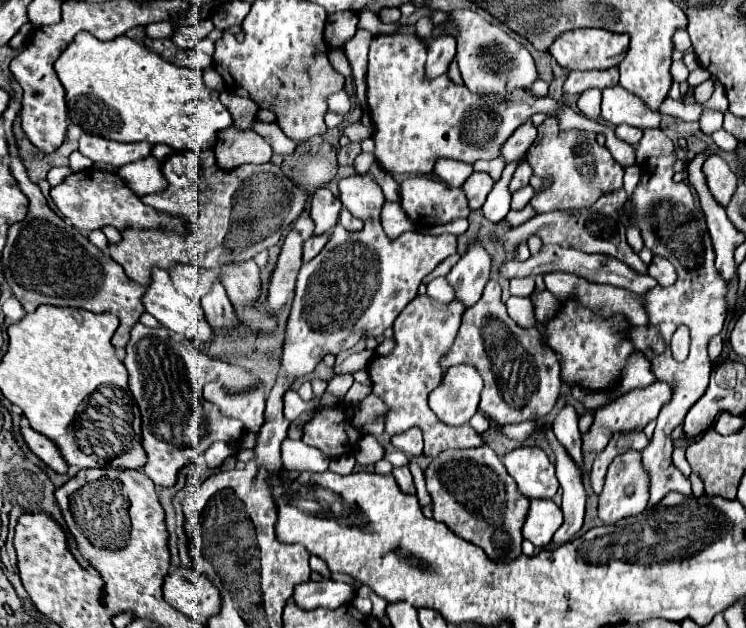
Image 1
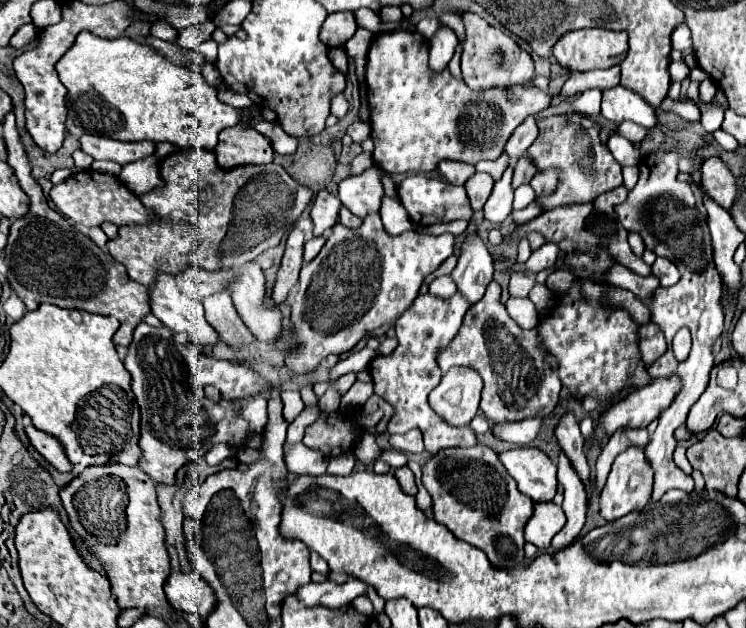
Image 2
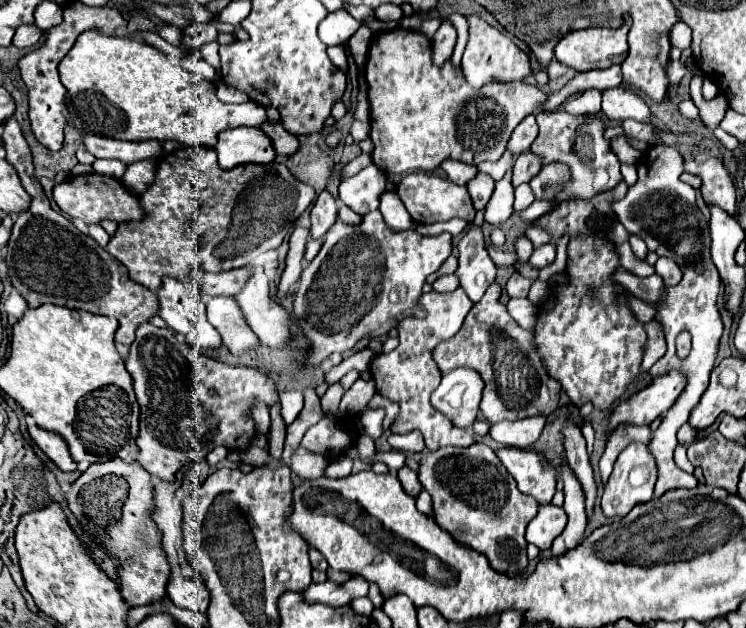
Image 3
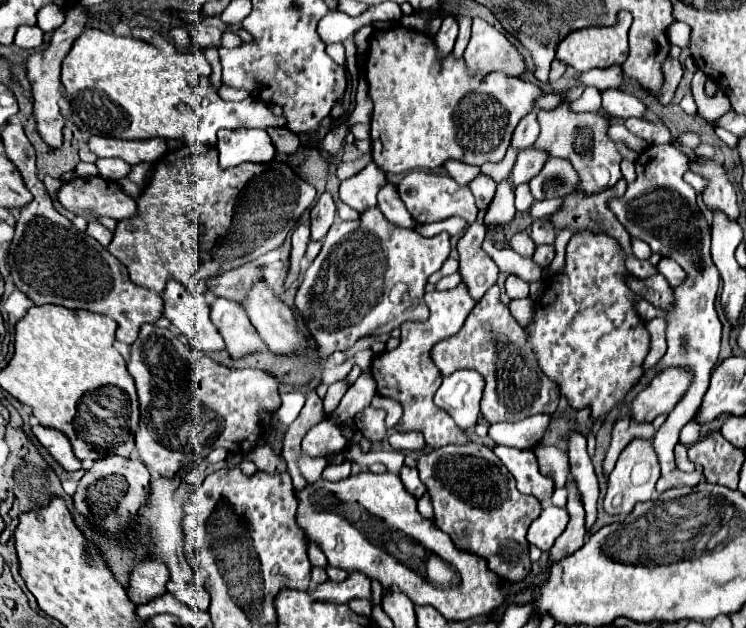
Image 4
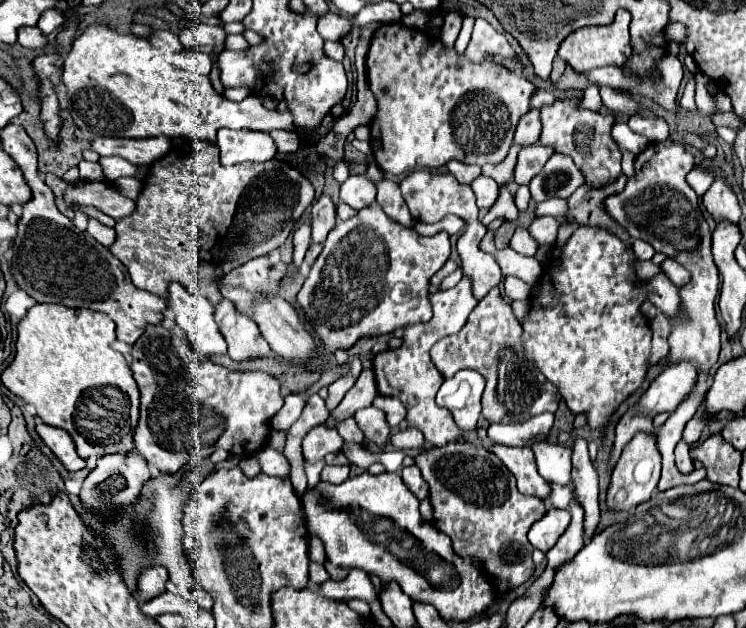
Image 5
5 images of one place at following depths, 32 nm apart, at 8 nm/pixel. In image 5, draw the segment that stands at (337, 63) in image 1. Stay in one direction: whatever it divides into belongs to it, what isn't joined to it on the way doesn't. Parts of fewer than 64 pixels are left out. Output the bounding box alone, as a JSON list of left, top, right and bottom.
[324,42,344,62]

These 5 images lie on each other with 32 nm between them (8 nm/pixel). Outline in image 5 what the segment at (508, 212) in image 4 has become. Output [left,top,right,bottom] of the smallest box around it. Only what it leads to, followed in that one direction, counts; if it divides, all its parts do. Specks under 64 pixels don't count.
[482,184,518,227]

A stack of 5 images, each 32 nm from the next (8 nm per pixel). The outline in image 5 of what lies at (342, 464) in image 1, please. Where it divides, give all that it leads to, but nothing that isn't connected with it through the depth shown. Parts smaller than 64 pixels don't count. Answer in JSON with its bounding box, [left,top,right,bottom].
[320,464,350,484]

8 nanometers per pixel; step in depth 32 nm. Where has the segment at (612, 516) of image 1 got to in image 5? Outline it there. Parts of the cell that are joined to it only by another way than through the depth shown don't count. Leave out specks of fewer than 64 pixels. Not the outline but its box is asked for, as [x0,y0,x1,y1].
[606,434,660,512]

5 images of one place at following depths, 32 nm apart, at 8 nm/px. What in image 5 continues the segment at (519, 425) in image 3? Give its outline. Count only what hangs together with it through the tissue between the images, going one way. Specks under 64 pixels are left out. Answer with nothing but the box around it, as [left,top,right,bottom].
[488,414,554,446]

